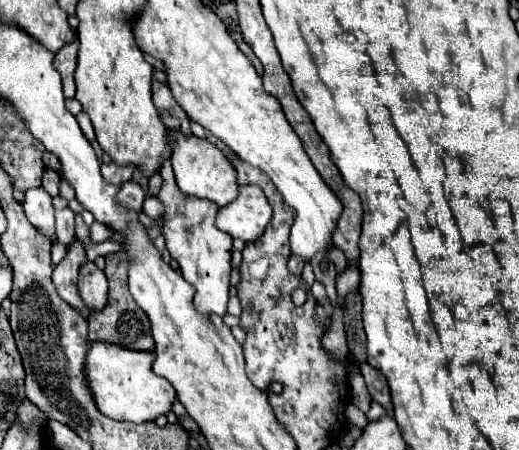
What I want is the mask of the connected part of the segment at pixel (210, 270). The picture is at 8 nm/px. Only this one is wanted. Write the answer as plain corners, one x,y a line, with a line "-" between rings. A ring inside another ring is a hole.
170,159
162,163
160,175
164,179
158,199
164,203
166,213
162,221
162,235
166,237
166,247
170,255
178,261
182,277
196,287
194,307
208,315
224,317
228,313
228,297
230,297
230,269
232,269
232,237
220,231
214,221
218,215
218,205
206,199
190,197
180,193
176,187
176,179
172,173

